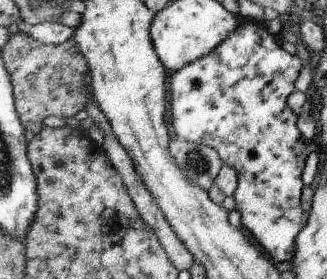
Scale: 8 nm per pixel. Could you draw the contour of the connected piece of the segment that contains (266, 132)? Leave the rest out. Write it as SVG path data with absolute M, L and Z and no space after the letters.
M241 19L240 28L217 50L177 71L171 80L171 114L177 139L213 147L224 164L236 170L238 185L232 195L236 210L241 213L243 228L249 230L250 236L275 262L291 262L296 254L296 238L308 222L307 212L301 208L301 170L309 150L307 140L299 134L297 116L285 100L295 90L302 63L299 57L287 54L275 44L263 23Z

